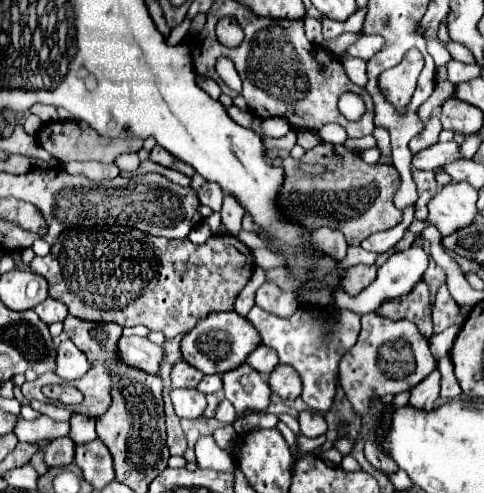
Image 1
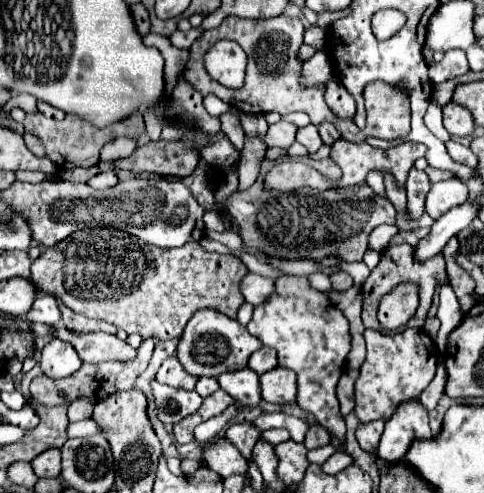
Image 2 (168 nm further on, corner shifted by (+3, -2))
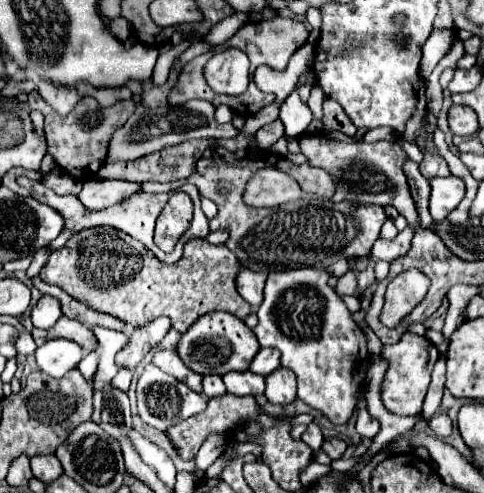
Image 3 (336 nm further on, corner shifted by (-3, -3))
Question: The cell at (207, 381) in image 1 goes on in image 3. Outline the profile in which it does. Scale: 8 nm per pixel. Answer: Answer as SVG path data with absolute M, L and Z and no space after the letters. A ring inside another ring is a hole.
M203 376L203 394L207 398L217 398L217 396L223 396L225 392L227 390L221 376Z

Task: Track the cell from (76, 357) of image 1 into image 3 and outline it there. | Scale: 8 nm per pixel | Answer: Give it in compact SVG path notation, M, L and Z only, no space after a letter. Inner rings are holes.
M65 338L49 340L47 344L39 346L35 352L35 360L39 368L53 378L63 378L69 370L77 368L81 358L83 358L83 350L75 342Z

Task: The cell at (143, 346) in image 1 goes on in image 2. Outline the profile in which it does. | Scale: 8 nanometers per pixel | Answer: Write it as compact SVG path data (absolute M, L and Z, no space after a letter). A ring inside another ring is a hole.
M63 323L53 327L53 337L69 341L79 357L87 363L101 363L101 361L131 361L135 357L135 349L131 349L125 341L119 341L115 335L93 331L93 333L77 333L67 331Z

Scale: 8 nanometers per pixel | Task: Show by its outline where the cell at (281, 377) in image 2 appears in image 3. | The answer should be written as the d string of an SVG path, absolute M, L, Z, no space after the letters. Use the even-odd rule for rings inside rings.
M277 368L275 372L271 372L267 378L267 390L265 396L269 402L273 404L291 404L297 396L297 376L287 370L287 368Z

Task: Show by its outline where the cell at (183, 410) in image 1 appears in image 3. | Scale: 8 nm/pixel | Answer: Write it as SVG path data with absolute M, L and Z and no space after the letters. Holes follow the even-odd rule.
M149 364L137 384L137 408L139 408L139 416L143 418L143 422L159 430L169 430L173 424L179 424L181 420L189 416L201 414L207 408L207 398L203 394L193 392L191 388L187 388L183 382L175 380L173 376L165 374L155 364Z

